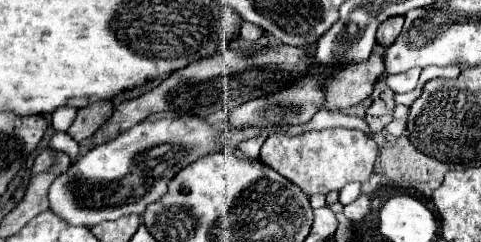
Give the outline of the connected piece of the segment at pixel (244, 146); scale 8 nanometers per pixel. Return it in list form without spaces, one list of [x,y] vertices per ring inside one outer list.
[[[264,136],[244,140],[244,142],[240,142],[240,150],[242,150],[242,152],[244,152],[244,156],[248,156],[248,158],[258,158],[260,148],[262,148],[262,144],[264,144],[264,140],[266,140]]]

